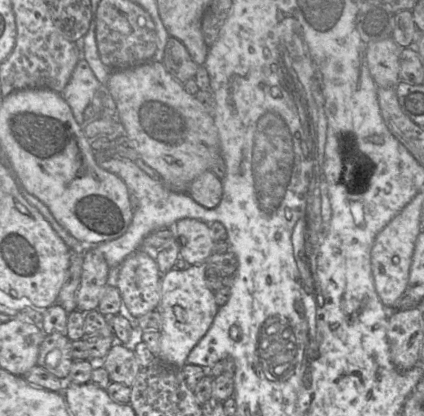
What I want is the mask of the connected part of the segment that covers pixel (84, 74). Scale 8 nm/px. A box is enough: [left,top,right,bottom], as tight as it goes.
[61,58,101,126]

